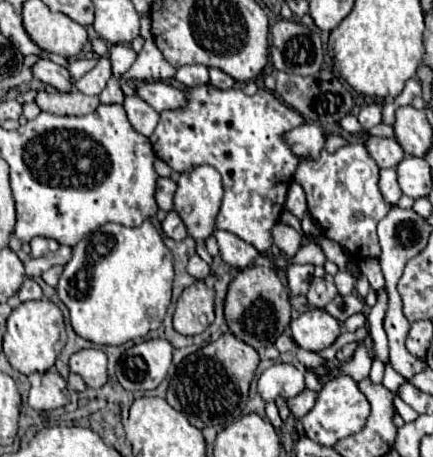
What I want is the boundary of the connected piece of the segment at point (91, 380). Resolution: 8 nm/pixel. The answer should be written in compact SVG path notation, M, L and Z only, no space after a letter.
M89 348L75 352L69 360L69 368L91 388L101 388L107 382L107 356L101 350Z

